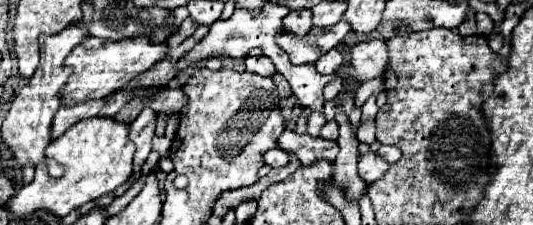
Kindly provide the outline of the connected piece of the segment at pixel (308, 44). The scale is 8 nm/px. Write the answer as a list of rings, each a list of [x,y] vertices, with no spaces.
[[[341,21],[339,25],[327,29],[313,27],[309,35],[305,35],[305,39],[293,39],[293,35],[283,31],[281,35],[277,35],[277,43],[281,49],[287,51],[293,65],[307,65],[315,63],[321,55],[337,47],[347,33],[349,33],[349,23]]]

